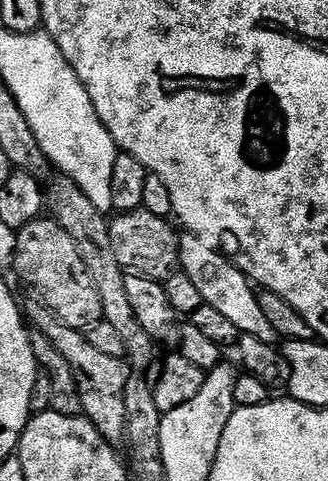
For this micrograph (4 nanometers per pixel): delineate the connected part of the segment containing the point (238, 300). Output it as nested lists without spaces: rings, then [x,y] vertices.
[[[184,233],[179,239],[178,269],[187,274],[189,280],[193,280],[193,285],[201,291],[204,303],[217,308],[217,312],[221,312],[221,316],[232,321],[242,335],[255,336],[262,342],[271,345],[278,343],[279,337],[276,329],[261,311],[256,289],[247,275],[241,273],[226,254],[209,248],[209,244],[201,244],[201,240],[197,240],[197,236]]]

